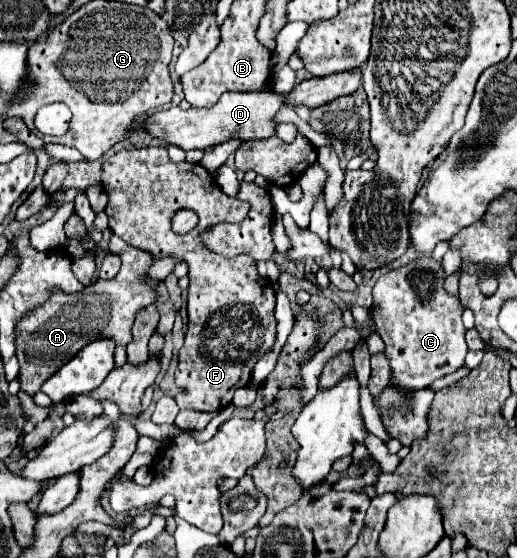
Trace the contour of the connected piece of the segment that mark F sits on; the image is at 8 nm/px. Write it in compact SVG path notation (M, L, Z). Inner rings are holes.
M147 146L147 148L129 148L121 150L115 156L103 162L101 170L101 184L109 196L109 204L105 214L109 216L109 228L113 234L121 236L129 246L147 250L153 254L155 260L173 256L181 258L189 264L189 296L187 296L187 332L185 344L179 352L179 366L175 372L175 386L177 386L177 404L179 408L193 408L201 412L215 412L231 404L233 392L241 386L247 386L251 380L251 370L255 360L265 354L265 350L275 342L275 292L267 278L259 276L257 264L251 256L235 256L225 258L211 252L201 242L201 232L209 230L213 224L219 222L237 222L244 220L249 212L249 204L237 198L229 198L221 192L215 184L213 176L201 164L187 164L179 162L173 164L167 156L165 146ZM179 208L189 208L199 216L199 224L189 234L175 234L171 230L171 218Z

